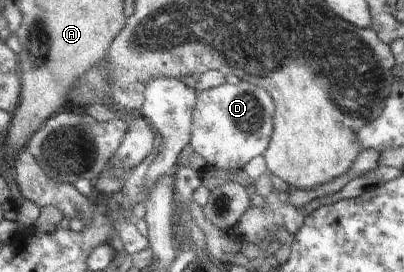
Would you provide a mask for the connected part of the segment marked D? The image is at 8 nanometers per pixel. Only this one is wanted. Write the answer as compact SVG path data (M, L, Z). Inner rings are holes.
M241 80L232 85L225 82L213 89L197 91L189 144L212 169L243 170L250 159L263 155L268 147L273 133L274 113L274 99L254 83Z

